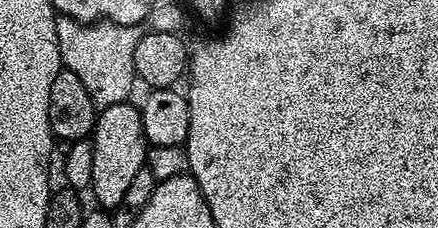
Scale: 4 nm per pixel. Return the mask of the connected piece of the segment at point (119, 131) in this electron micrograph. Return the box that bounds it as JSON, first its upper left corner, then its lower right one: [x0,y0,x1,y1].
[90,101,148,212]

